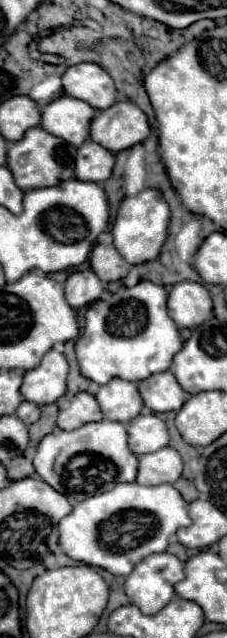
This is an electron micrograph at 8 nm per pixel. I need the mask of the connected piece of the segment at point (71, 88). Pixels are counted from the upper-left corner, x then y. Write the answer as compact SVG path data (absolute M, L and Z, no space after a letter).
M94 62L68 66L62 74L62 84L68 96L80 98L96 110L104 110L116 102L114 80Z

